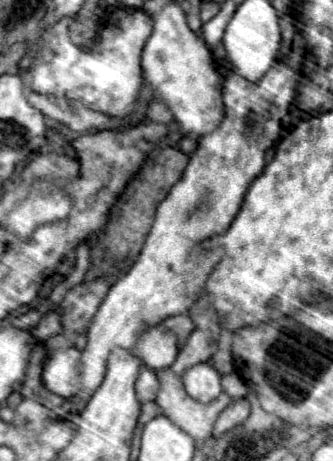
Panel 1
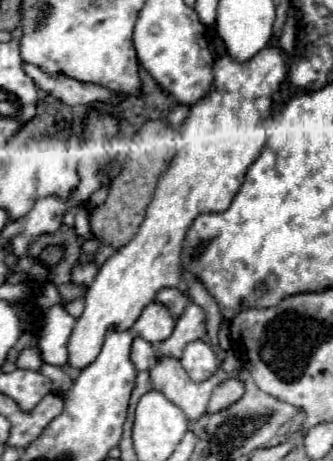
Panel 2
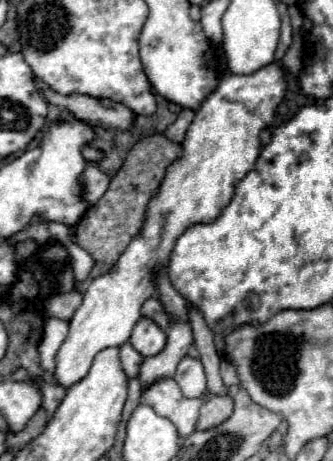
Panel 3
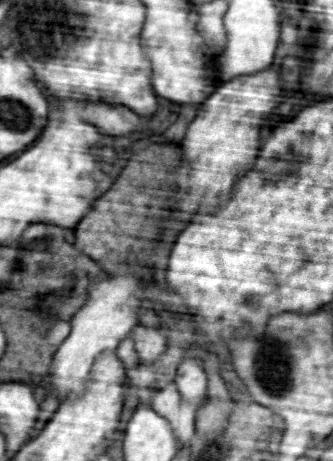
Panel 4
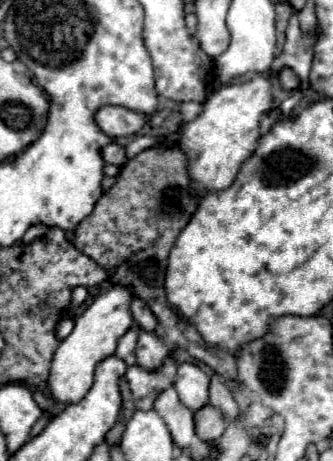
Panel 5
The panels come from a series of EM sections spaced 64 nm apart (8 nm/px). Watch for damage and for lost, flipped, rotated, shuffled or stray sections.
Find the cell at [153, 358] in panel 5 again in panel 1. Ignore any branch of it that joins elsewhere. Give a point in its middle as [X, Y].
[157, 345]

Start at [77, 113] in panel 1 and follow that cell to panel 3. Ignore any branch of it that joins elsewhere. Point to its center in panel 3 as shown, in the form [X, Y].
[106, 113]

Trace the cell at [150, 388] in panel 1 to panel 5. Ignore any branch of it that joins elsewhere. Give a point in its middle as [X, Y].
[126, 349]

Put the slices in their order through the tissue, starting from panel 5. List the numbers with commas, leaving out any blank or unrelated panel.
5, 4, 3, 2, 1

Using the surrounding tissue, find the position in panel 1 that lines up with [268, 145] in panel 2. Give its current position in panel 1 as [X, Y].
[266, 171]

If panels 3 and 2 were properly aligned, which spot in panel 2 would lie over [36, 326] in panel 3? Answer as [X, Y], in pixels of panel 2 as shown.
[44, 315]

